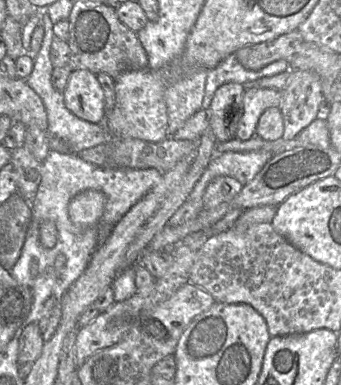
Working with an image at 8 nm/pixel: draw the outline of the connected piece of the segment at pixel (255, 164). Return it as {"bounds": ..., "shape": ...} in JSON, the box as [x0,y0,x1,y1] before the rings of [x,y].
{"bounds":[188,150,273,212],"shape":[[[265,150],[244,152],[227,151],[221,154],[215,154],[203,172],[202,176],[200,176],[199,181],[195,184],[188,197],[188,200],[193,202],[193,206],[198,210],[198,212],[202,211],[204,209],[203,194],[207,185],[215,177],[230,176],[237,179],[244,186],[254,178],[254,176],[263,168],[263,166],[272,156],[273,154],[271,152]]]}

